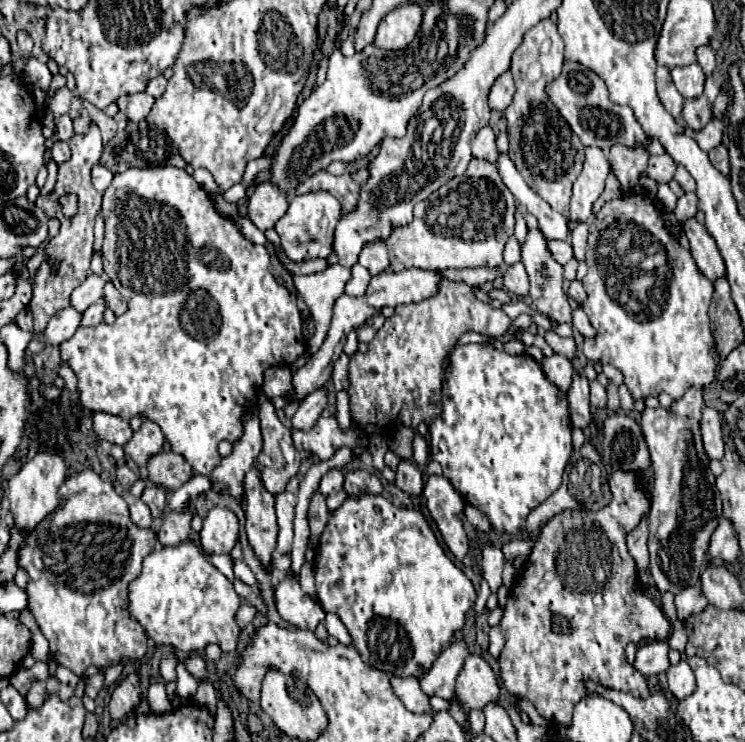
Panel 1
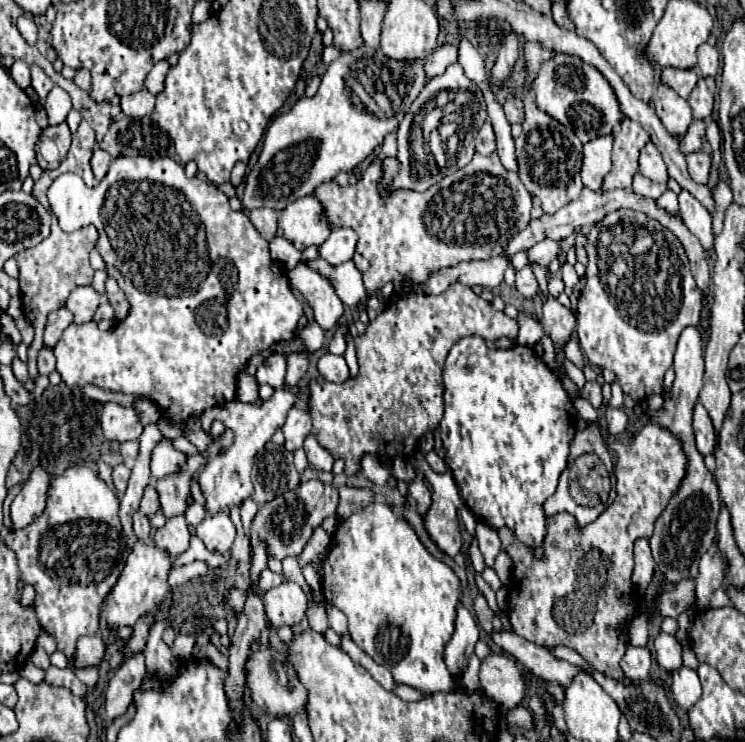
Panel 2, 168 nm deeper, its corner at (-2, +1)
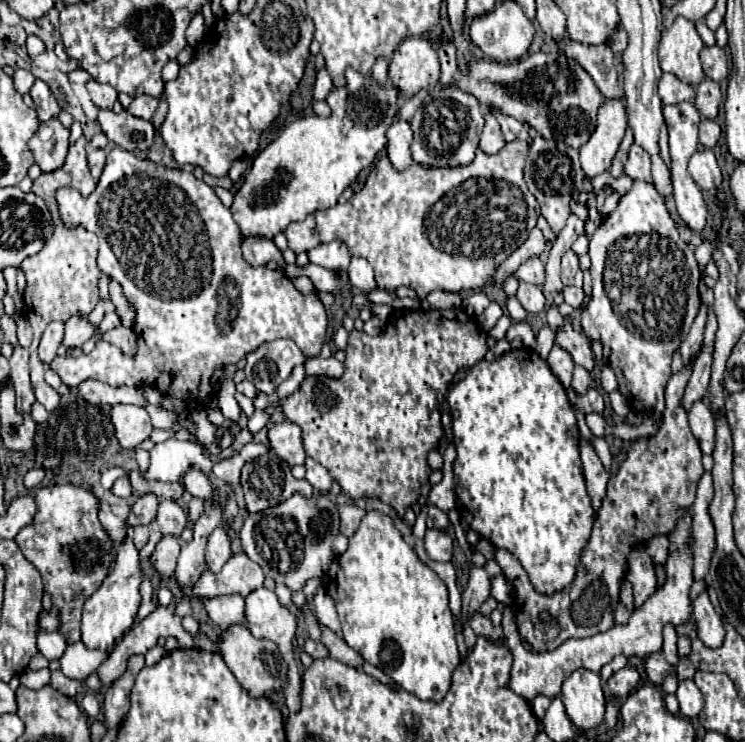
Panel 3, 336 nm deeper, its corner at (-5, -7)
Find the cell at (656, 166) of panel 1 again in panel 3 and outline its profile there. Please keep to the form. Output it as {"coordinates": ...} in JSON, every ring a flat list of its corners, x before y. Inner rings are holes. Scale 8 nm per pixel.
{"coordinates":[[638,144,630,146,624,172,634,180,646,180,646,182,652,180,650,178,650,156]]}

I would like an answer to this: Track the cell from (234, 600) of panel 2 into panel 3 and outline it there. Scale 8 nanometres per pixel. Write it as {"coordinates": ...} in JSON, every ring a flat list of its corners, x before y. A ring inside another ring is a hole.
{"coordinates":[[230,594,230,596,216,596,216,598,200,598,204,604,208,616,220,626,226,628,228,624,244,624,242,622,242,610,244,602,240,594]]}

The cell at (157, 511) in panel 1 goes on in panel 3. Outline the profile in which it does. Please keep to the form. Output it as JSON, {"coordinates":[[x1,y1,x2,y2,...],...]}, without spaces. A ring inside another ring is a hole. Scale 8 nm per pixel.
{"coordinates":[[154,494,140,496,140,498,134,502,134,506,132,506,126,522,128,522,128,526,132,526,132,528,134,528,134,526,140,526,140,524,150,524,150,522,156,518,156,510,158,510,158,498,156,498]]}

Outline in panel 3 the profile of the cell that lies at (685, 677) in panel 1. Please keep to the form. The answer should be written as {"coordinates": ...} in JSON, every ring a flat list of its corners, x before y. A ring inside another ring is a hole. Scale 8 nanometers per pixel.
{"coordinates":[[694,680,680,682,678,690,676,690,676,698,680,702,680,714,686,718,696,718,700,714,700,710,704,708,704,698,702,698,698,686,694,684]]}

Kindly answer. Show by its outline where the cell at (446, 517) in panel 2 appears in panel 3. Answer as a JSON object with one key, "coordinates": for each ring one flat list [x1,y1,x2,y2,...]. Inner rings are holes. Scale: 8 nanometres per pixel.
{"coordinates":[[426,530,424,548,428,556,436,562,450,562,452,558,452,538,442,530]]}

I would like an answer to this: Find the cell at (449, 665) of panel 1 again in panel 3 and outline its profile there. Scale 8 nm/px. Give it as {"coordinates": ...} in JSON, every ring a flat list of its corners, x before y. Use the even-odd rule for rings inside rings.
{"coordinates":[[486,560,480,568,470,568,468,586,462,592,462,618,466,620,466,614,478,612,483,602,490,596,490,583,494,576,502,574,500,566,494,560]]}

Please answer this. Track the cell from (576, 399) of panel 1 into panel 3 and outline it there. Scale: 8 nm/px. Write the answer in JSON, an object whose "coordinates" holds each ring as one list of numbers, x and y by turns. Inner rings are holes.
{"coordinates":[[554,344,546,362,548,362,550,370,556,374,556,378,562,382,562,386,564,388,570,388,572,368,574,368,574,362,572,362,570,354,566,350,562,350,558,344]]}

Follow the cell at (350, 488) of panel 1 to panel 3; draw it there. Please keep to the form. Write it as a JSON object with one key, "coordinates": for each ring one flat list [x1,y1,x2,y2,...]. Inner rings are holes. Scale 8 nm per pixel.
{"coordinates":[[348,504,338,506,338,512,340,512,340,534,350,538,358,530,360,520,362,520,362,516,366,512,362,508,358,508,358,506,348,506]]}

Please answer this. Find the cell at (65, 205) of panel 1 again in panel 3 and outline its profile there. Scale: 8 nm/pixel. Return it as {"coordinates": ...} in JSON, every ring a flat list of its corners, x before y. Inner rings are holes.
{"coordinates":[[112,146,108,150,108,156,106,156,106,166,102,170,102,176,98,180,98,186,96,190,88,196,88,198,82,198,76,190,70,190,70,188,62,188,58,190,56,194,58,198,58,206,60,206,60,216,66,224,70,226,84,226,86,230,94,232,100,240,100,250,98,250,98,268,108,274,112,280,118,280,120,286,124,288,124,294,126,298,130,300,130,304,136,308,136,324,134,324,134,334,138,336,138,350,136,350,136,356,130,358,130,356,124,356,116,346,100,340,98,346,90,352,90,354,80,354,78,358,72,358,70,354,66,356,56,356,52,362,50,362,50,368,62,378,64,384,68,386,76,386,88,378,94,378,94,380,100,380,100,382,106,382,110,386,140,386,142,382,150,384,150,386,156,386,162,394,170,394,170,396,176,396,180,400,186,402,188,408,204,408,210,398,214,396,214,388,210,384,210,378,212,378,212,372,216,368,224,368,226,364,236,364,240,360,244,360,244,356,258,348,262,342,272,342,276,338,290,338,298,344,298,348,302,350,304,356,318,356,322,346,324,346,324,338,326,338,326,326,328,326,328,316,326,316,326,308,324,304,320,302,318,294,310,292,310,294,302,294,300,290,294,288,294,284,290,282,290,278,286,278,282,272,278,270,268,270,266,266,258,266,258,268,252,268,244,262,242,258,242,234,238,234,238,224,234,222,232,214,228,208,222,206,222,202,218,202,218,196,214,194,214,190,204,182,204,180,198,180,194,178,192,172,184,172,184,170,170,170,162,164,156,164,152,160,144,160,144,158,138,158,136,154,124,150,124,148,118,148,118,146]]}

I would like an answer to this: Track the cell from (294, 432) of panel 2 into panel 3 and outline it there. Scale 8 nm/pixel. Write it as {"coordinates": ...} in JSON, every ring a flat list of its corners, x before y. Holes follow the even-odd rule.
{"coordinates":[[280,422,268,428,268,446,270,450,288,466,302,464,306,454,302,446,302,430,292,422]]}

